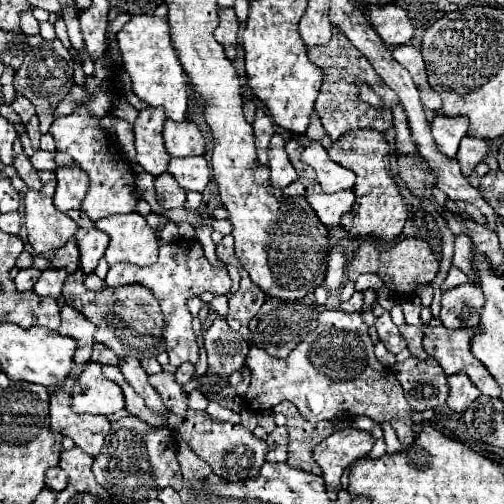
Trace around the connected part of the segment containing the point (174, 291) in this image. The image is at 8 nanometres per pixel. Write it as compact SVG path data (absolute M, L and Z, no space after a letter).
M177 239L175 243L163 243L159 241L159 259L155 265L139 267L131 263L115 263L109 267L109 273L105 277L105 283L111 287L125 285L125 283L141 283L149 287L155 297L159 299L159 305L165 315L165 341L167 341L167 353L171 365L181 365L183 361L197 363L199 359L199 347L195 341L195 333L191 329L191 313L187 311L187 299L193 295L201 295L205 291L215 295L225 295L231 289L231 277L227 275L225 267L213 267L205 255L203 247L195 239Z

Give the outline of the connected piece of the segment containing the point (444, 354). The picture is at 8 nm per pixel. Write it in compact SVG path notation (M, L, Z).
M443 325L437 327L425 327L425 337L423 337L423 347L427 347L427 353L435 357L443 371L447 375L453 373L465 373L469 379L479 387L483 395L489 397L499 397L499 385L491 377L491 373L475 359L469 351L469 341L475 329L447 329Z

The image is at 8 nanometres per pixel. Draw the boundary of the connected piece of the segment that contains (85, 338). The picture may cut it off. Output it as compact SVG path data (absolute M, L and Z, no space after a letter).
M71 305L61 307L59 333L73 337L79 343L75 351L75 363L85 363L91 359L91 351L95 345L95 331L97 327L87 317L83 317L79 311L75 311Z

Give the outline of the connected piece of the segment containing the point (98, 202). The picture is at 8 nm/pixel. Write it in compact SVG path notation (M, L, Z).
M75 111L73 115L65 119L55 119L49 133L55 139L55 145L59 151L69 153L83 171L87 171L91 179L91 187L81 203L81 209L93 219L99 221L107 215L127 215L133 213L137 207L137 185L135 181L129 181L129 167L123 161L123 155L119 153L115 141L101 131L99 121L91 119L87 111Z

